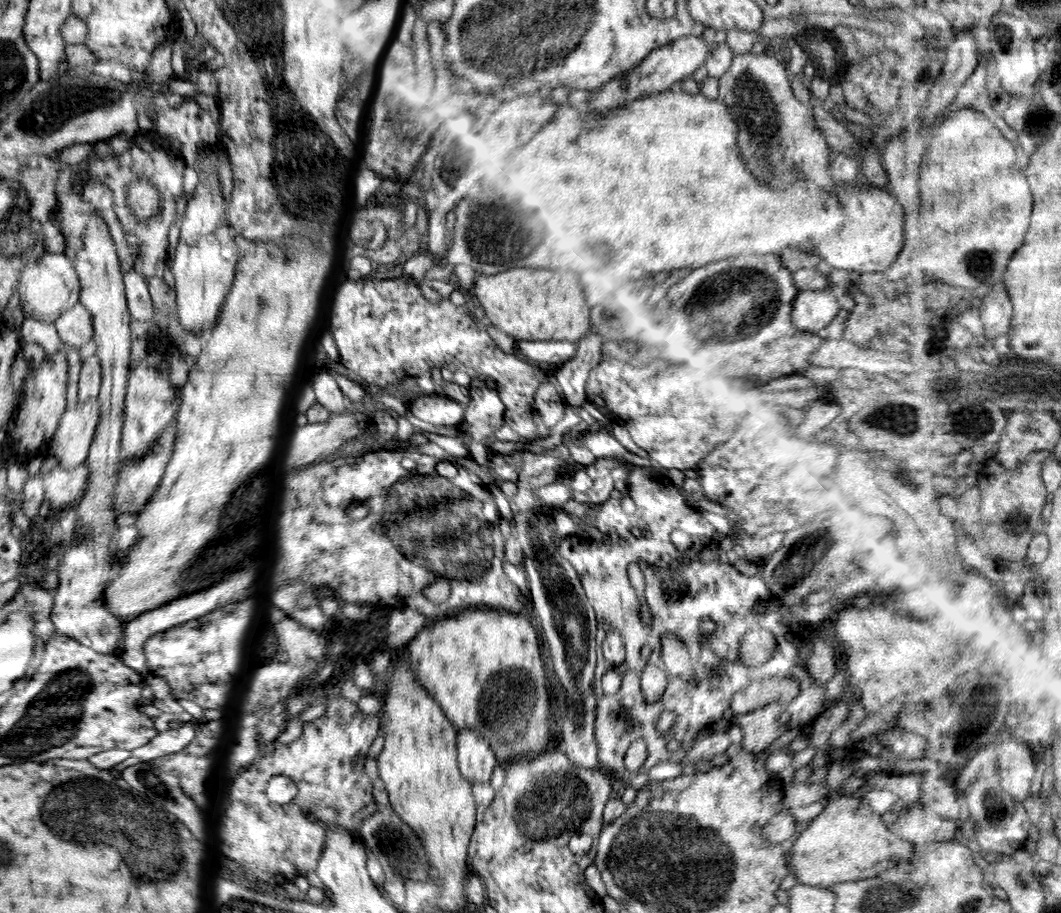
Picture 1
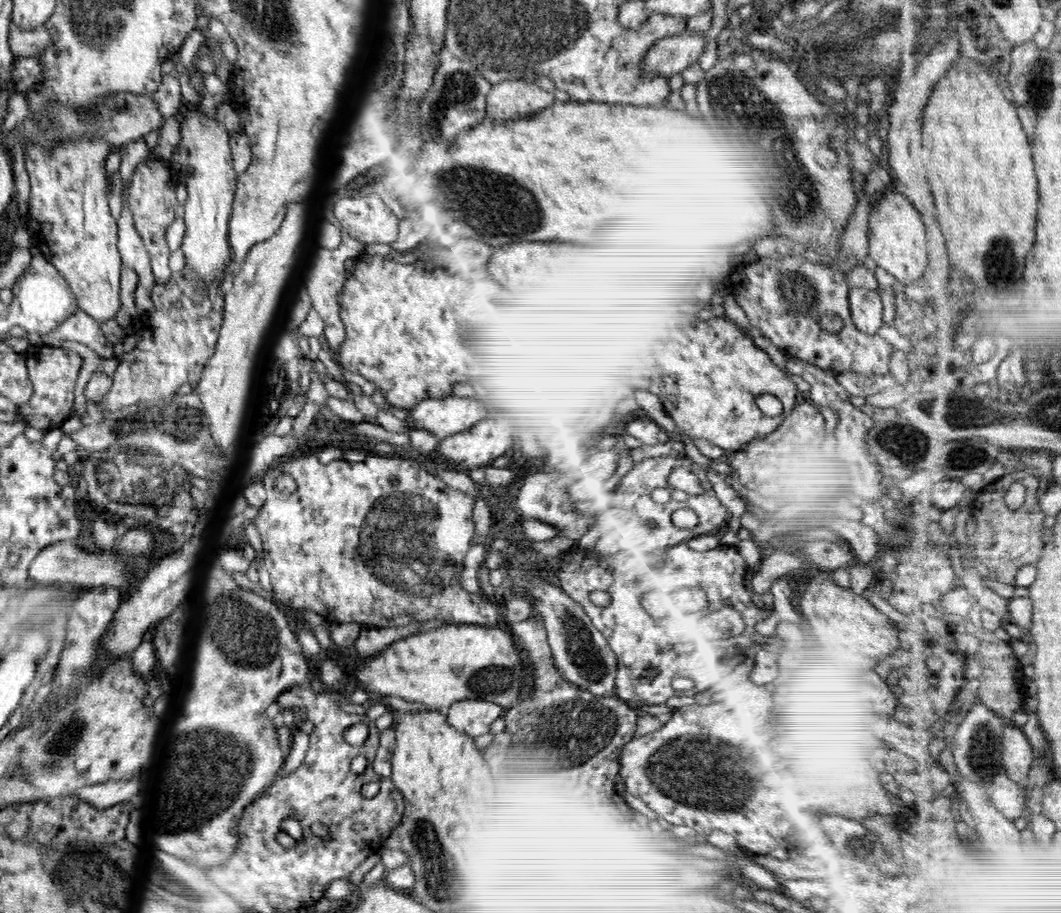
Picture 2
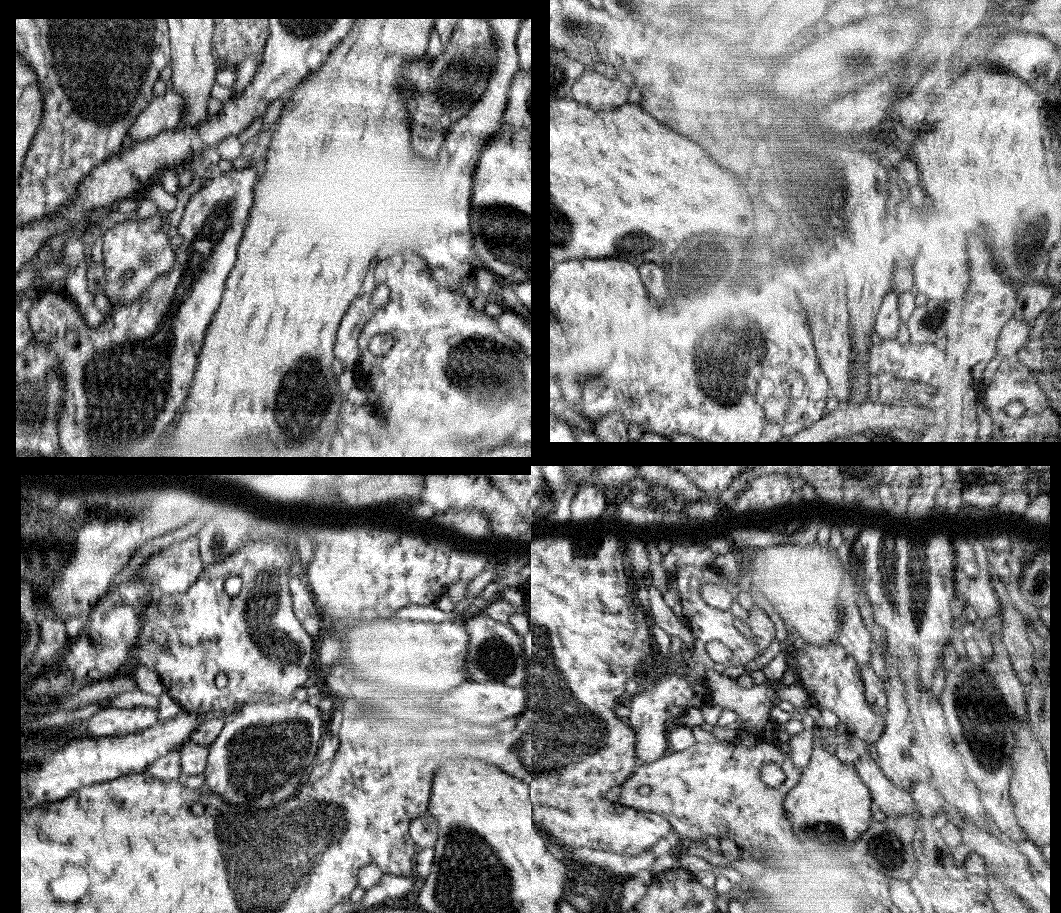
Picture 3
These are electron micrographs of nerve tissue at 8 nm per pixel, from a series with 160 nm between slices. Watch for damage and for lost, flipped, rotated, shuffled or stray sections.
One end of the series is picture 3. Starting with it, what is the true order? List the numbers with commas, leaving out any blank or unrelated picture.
3, 2, 1

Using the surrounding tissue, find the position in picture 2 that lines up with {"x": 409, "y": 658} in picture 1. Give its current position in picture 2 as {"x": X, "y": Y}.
{"x": 390, "y": 672}

